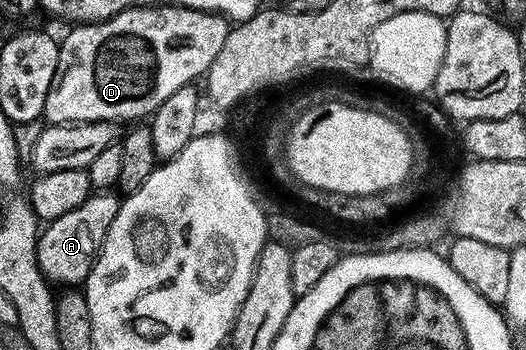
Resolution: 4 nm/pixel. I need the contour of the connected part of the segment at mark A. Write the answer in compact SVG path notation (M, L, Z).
M116 192L93 193L81 206L74 208L74 212L58 216L58 220L47 223L41 229L40 236L36 239L38 268L49 283L60 288L76 288L90 276L92 266L106 240L106 232L110 224L114 224L114 216L118 216L122 201L119 193L112 193Z

